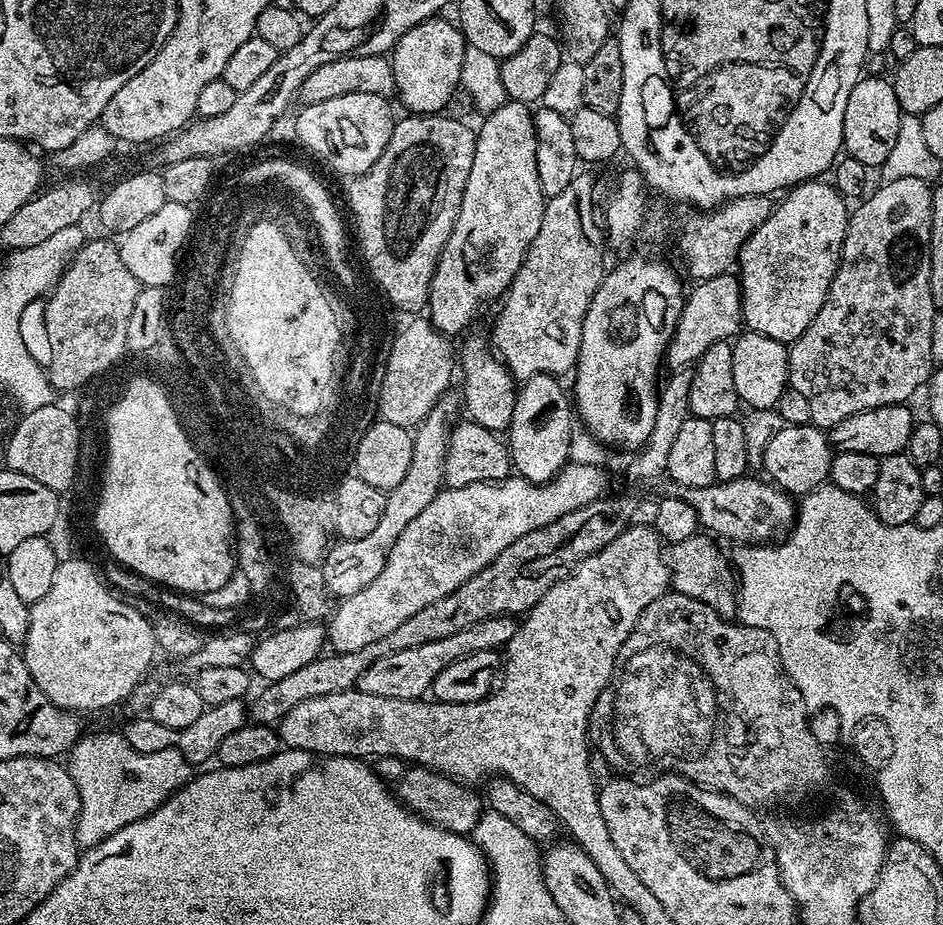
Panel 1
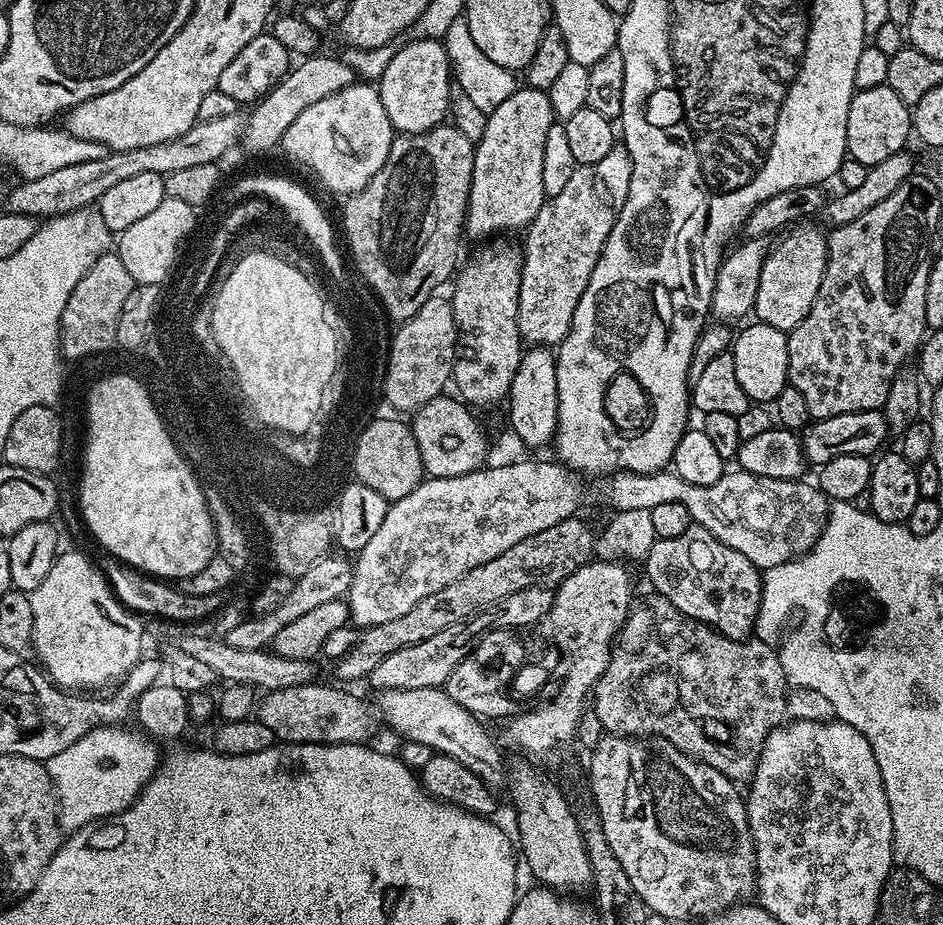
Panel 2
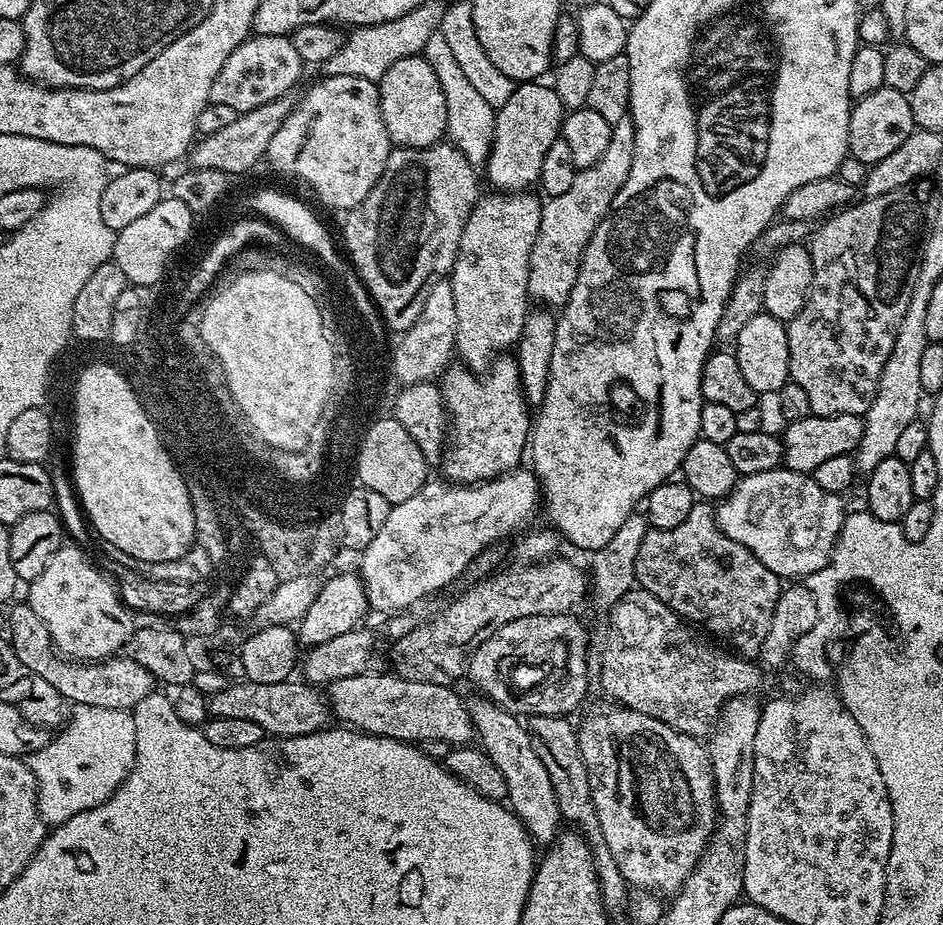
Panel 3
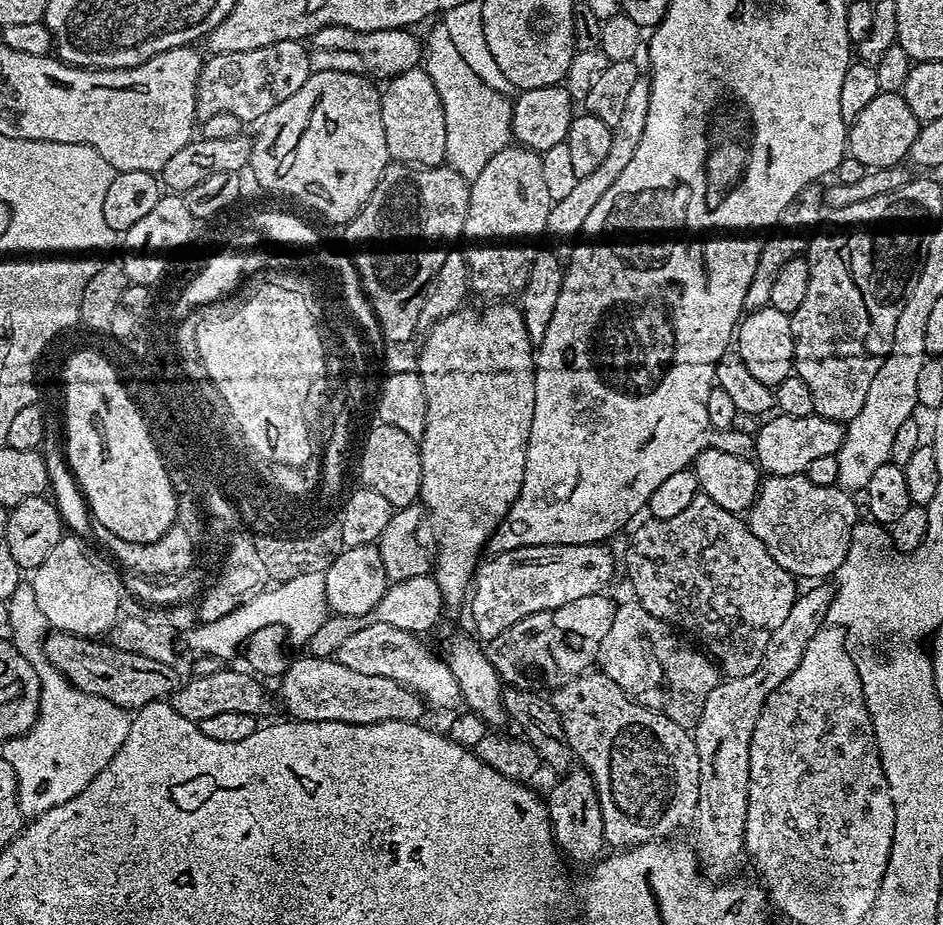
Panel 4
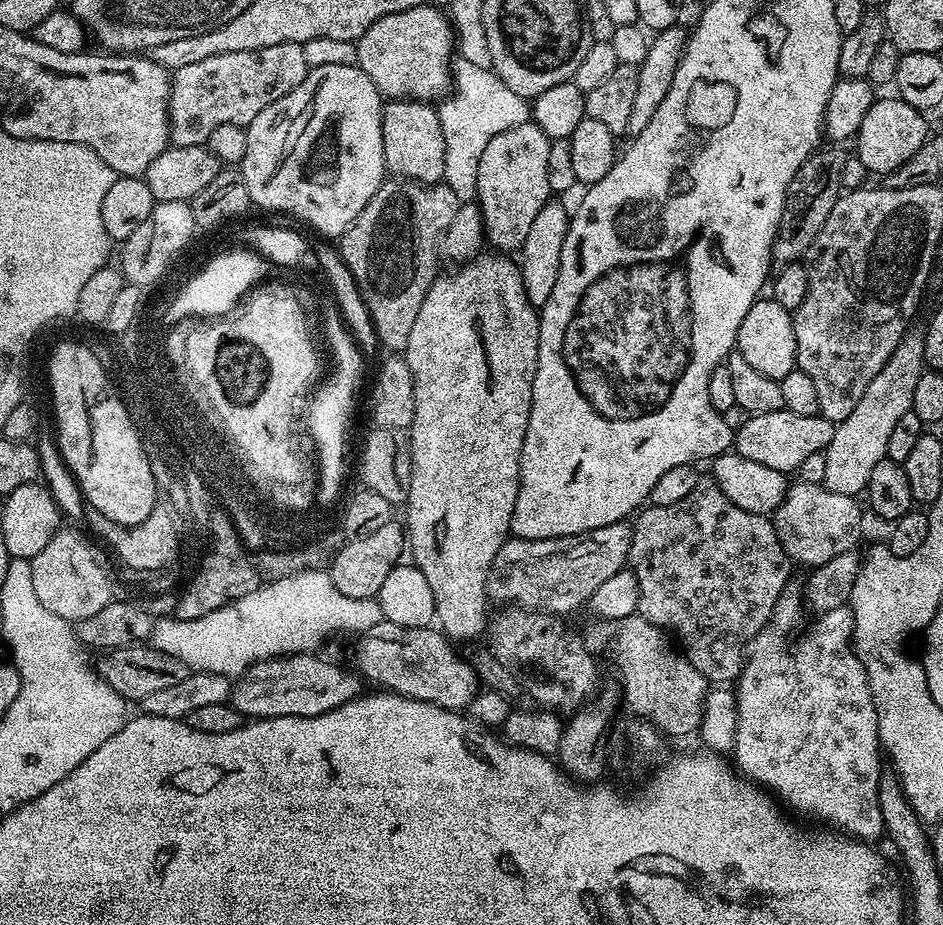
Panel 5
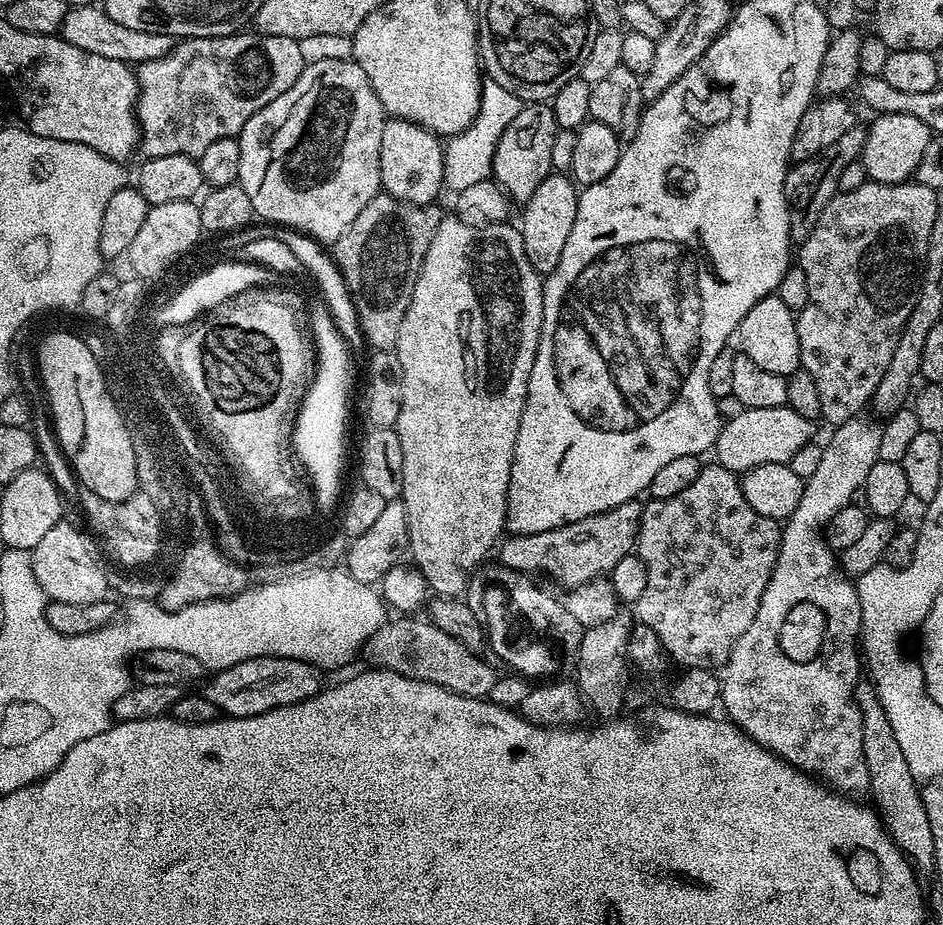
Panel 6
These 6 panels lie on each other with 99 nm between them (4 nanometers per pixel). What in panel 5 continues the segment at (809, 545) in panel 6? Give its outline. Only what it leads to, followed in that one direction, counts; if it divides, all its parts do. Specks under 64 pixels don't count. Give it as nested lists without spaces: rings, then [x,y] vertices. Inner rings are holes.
[[[909,330],[898,342],[898,346],[894,346],[894,354],[890,354],[886,366],[882,366],[878,374],[874,374],[874,382],[866,386],[866,394],[862,394],[858,406],[850,410],[850,418],[836,424],[830,446],[823,451],[826,458],[823,487],[834,494],[854,497],[859,497],[867,489],[870,470],[874,470],[874,466],[888,455],[886,442],[890,442],[890,433],[898,418],[912,411],[914,385],[918,383],[920,373],[925,368],[924,333],[920,330]],[[792,590],[785,591],[779,602],[776,603],[776,608],[772,611],[772,616],[766,622],[766,626],[752,640],[752,647],[748,649],[748,659],[744,661],[744,668],[734,684],[734,695],[736,697],[734,757],[736,756],[737,764],[735,764],[735,767],[742,776],[769,793],[775,794],[785,805],[788,803],[790,807],[797,808],[798,811],[805,812],[808,816],[817,816],[818,819],[825,820],[828,823],[825,825],[831,826],[849,837],[865,842],[876,842],[879,836],[885,835],[882,806],[878,802],[878,790],[880,789],[880,777],[882,775],[882,769],[880,769],[882,745],[880,731],[878,730],[876,704],[872,700],[872,689],[868,685],[868,675],[864,669],[864,664],[856,654],[852,639],[852,610],[851,607],[845,606],[819,613],[815,618],[812,618],[816,620],[810,621],[800,632],[800,608],[802,609],[801,597],[797,593],[795,596]]]

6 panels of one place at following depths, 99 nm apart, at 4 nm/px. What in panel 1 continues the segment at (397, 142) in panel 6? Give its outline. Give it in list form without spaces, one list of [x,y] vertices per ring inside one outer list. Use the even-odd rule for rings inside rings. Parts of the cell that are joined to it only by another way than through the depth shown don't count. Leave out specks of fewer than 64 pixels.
[[[444,18],[424,20],[406,30],[390,53],[392,73],[398,100],[412,114],[440,114],[461,87],[463,54],[466,47],[464,33],[455,23]]]

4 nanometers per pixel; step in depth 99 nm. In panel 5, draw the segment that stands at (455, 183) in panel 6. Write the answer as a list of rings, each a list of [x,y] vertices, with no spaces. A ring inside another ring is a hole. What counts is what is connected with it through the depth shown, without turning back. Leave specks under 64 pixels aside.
[[[457,57],[453,61],[453,86],[437,112],[446,143],[443,183],[454,190],[457,201],[471,201],[476,194],[478,163],[490,138],[531,117],[529,101],[511,90],[493,70]]]

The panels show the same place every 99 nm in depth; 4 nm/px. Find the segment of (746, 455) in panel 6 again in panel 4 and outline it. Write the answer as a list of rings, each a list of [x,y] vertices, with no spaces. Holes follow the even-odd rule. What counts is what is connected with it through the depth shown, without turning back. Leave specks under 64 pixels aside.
[[[815,414],[806,418],[773,415],[761,423],[755,434],[755,463],[761,473],[768,476],[799,476],[804,473],[806,466],[810,466],[810,462],[814,462],[814,458],[836,455],[844,441],[844,429],[845,425],[841,421],[827,420]]]

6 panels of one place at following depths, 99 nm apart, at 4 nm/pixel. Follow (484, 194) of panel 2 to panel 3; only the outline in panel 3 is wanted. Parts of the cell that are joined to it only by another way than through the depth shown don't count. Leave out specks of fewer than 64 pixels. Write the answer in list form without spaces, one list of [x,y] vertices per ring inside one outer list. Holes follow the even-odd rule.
[[[520,82],[506,104],[495,113],[496,128],[493,131],[492,149],[486,163],[488,180],[496,190],[528,190],[540,179],[542,158],[546,158],[546,150],[558,139],[566,115],[563,102],[558,98],[555,87],[544,85],[544,82]]]

